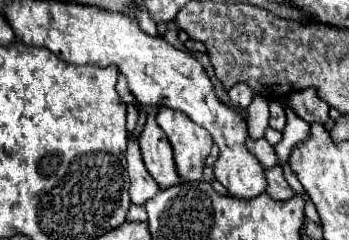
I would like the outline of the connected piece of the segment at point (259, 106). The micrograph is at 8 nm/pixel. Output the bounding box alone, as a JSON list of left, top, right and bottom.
[246,95,268,139]

